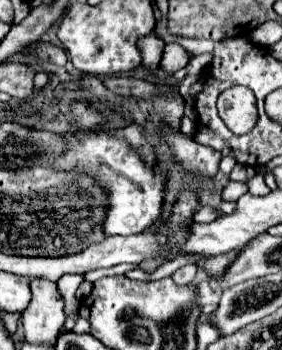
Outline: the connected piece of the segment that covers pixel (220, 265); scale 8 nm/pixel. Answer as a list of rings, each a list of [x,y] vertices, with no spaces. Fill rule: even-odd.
[[[232,251],[226,255],[216,255],[216,257],[210,257],[208,261],[200,263],[200,267],[204,267],[210,275],[220,275],[236,259],[236,255],[238,255],[238,251]]]

